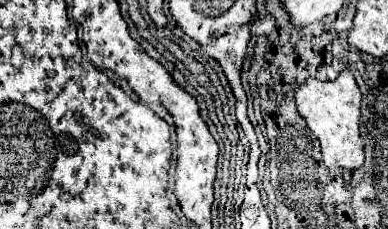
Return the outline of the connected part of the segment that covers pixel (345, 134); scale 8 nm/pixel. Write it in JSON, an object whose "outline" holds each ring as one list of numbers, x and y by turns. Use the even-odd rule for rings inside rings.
{"outline":[[343,70,335,82,321,80,305,80,295,88,295,104,297,112,305,118,309,130,321,142,323,164,327,168,347,168,357,170,363,166,363,138,359,134,359,108,361,108,361,92,349,70]]}

